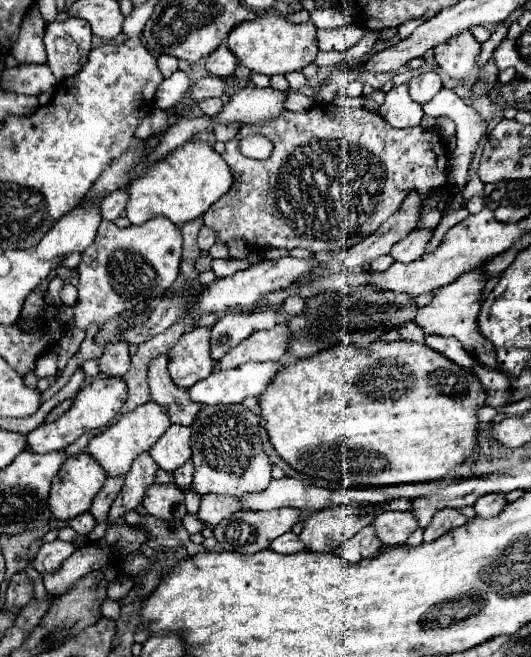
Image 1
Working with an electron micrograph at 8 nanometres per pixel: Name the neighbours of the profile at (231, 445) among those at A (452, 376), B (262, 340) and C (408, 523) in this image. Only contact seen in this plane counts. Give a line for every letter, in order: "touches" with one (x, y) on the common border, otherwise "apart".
A: touches (260, 418)
B: apart
C: apart

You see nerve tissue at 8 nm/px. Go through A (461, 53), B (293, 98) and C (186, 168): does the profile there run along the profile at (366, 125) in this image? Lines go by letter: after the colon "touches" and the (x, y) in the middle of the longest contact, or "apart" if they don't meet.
A: apart
B: touches (300, 110)
C: touches (228, 189)

